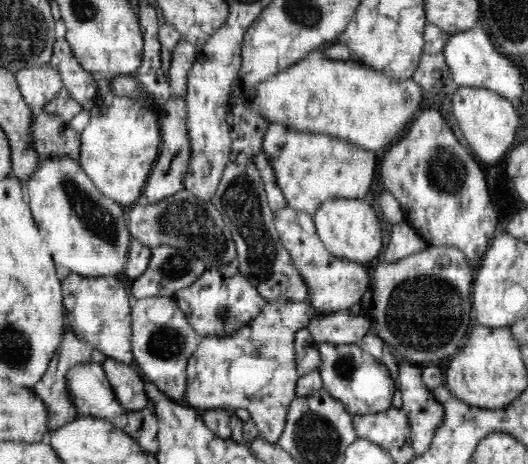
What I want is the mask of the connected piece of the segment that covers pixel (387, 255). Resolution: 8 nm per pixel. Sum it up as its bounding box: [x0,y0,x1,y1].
[383,218,429,262]

